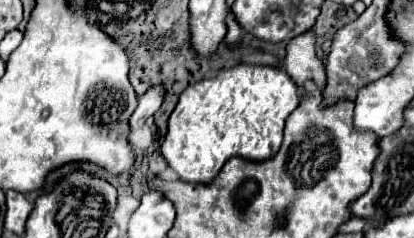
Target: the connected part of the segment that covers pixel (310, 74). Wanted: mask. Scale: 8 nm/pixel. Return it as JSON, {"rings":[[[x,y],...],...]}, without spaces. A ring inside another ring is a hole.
{"rings":[[[305,32],[287,44],[285,64],[287,64],[287,74],[295,80],[297,86],[303,86],[303,82],[309,78],[315,80],[319,86],[323,86],[327,82],[325,70],[315,52],[315,34],[313,32]]]}

